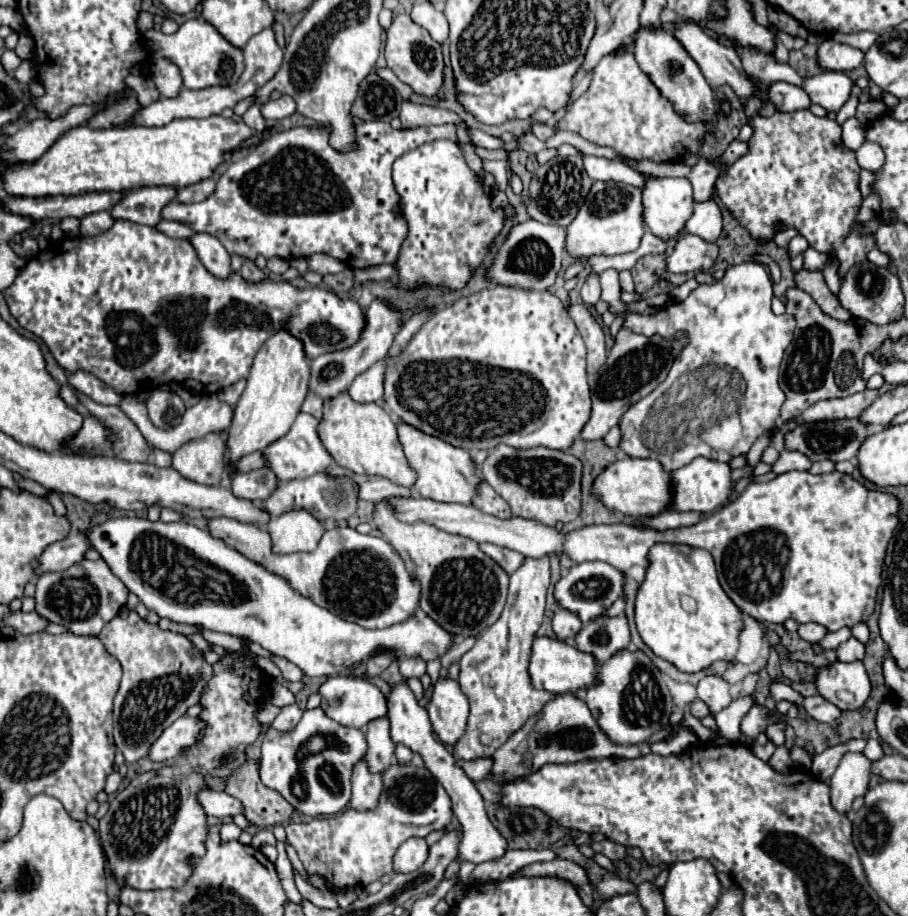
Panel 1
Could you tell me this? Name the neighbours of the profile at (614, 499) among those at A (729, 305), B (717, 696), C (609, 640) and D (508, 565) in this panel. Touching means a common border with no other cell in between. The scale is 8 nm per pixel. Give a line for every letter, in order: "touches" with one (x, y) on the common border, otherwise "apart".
A: touches (649, 458)
B: apart
C: apart
D: apart

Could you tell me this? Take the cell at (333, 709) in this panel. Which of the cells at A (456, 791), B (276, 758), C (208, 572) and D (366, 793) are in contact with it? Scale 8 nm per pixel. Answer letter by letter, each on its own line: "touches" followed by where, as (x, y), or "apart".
A: touches (386, 707)
B: touches (337, 721)
C: touches (336, 674)
D: apart

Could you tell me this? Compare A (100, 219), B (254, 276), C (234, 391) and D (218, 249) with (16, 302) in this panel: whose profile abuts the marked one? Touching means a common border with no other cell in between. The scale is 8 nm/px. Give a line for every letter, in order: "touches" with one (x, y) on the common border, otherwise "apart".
A: touches (99, 233)
B: touches (250, 282)
C: touches (231, 384)
D: touches (205, 266)

